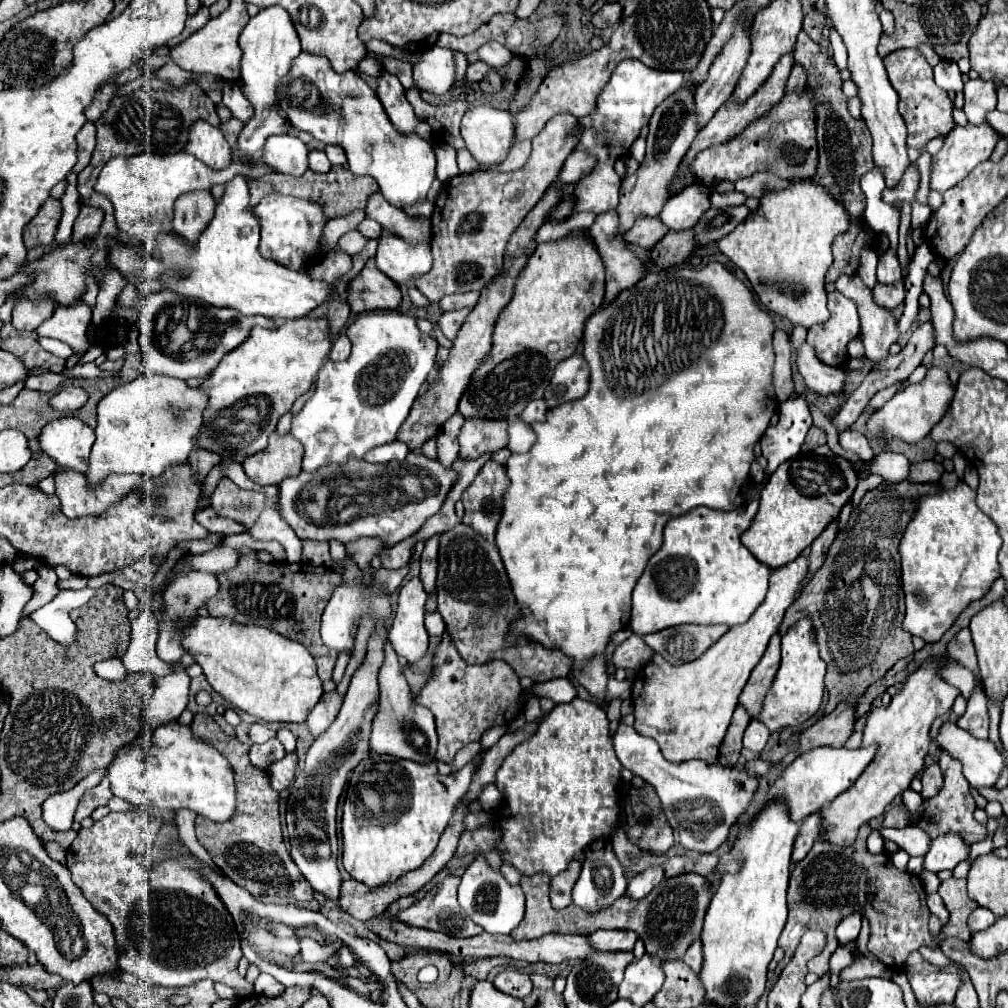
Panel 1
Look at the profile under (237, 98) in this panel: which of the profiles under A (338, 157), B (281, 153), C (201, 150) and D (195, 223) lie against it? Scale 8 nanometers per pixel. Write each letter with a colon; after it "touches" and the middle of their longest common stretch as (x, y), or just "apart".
A: apart
B: apart
C: apart
D: apart

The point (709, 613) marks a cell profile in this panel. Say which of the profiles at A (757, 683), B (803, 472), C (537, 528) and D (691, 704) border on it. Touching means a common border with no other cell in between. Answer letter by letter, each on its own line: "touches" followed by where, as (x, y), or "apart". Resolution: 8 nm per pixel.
A: apart
B: touches (746, 546)
C: touches (662, 541)
D: touches (758, 605)

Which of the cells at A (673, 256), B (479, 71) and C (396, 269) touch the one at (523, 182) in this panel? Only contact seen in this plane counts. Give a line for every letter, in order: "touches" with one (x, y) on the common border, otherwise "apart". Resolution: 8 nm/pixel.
A: apart
B: apart
C: touches (431, 266)

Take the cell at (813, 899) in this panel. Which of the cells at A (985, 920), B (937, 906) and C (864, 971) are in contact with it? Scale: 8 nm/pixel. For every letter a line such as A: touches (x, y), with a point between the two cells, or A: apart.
A: touches (967, 920)
B: touches (945, 907)
C: touches (885, 964)

